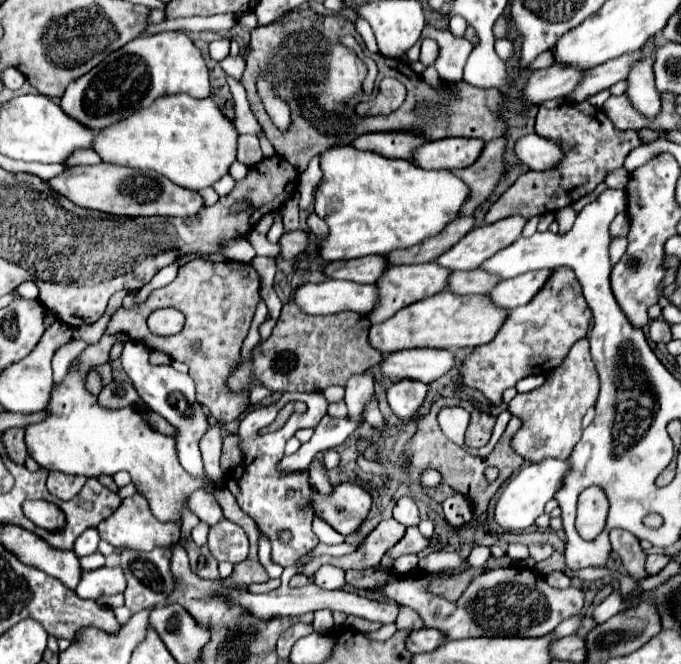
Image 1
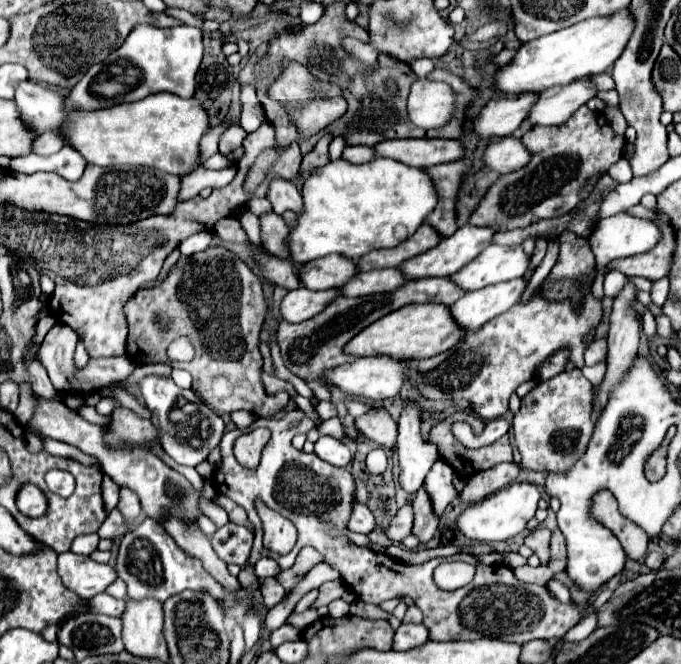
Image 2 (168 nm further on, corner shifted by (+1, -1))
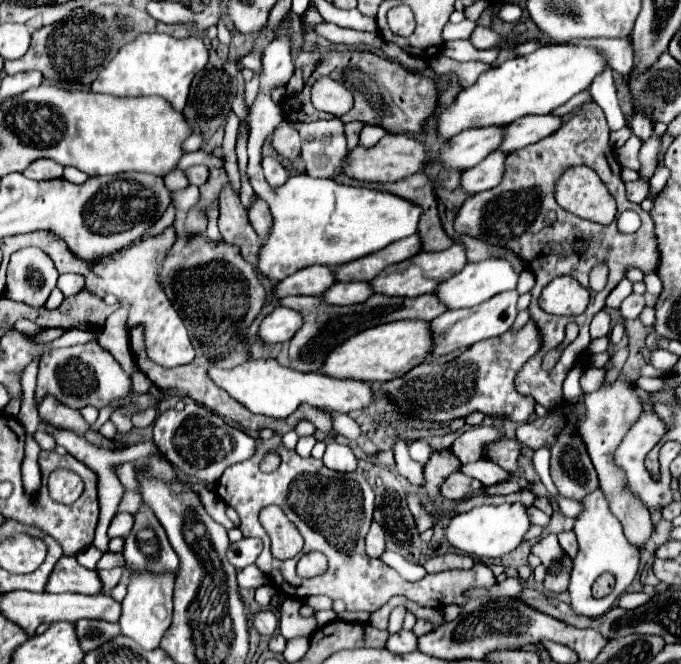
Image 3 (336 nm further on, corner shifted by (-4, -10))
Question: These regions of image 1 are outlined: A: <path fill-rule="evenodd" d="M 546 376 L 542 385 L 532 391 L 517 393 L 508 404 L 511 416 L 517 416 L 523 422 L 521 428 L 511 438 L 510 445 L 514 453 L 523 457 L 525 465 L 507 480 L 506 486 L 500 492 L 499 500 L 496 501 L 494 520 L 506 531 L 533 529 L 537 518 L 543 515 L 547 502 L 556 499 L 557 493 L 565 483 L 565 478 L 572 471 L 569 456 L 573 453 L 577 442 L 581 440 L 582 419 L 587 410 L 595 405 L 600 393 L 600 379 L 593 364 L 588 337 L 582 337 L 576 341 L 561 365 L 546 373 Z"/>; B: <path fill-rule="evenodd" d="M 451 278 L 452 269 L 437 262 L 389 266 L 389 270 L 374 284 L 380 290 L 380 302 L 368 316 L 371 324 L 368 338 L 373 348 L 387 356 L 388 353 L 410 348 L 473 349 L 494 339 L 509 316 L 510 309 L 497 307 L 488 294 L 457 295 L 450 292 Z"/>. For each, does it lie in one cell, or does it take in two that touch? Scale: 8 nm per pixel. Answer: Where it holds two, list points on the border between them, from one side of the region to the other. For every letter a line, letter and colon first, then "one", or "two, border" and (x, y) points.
A: two, border (568, 458), (546, 456), (536, 462), (525, 463)
B: two, border (447, 290), (445, 289), (435, 295), (407, 304), (389, 318), (371, 326)

